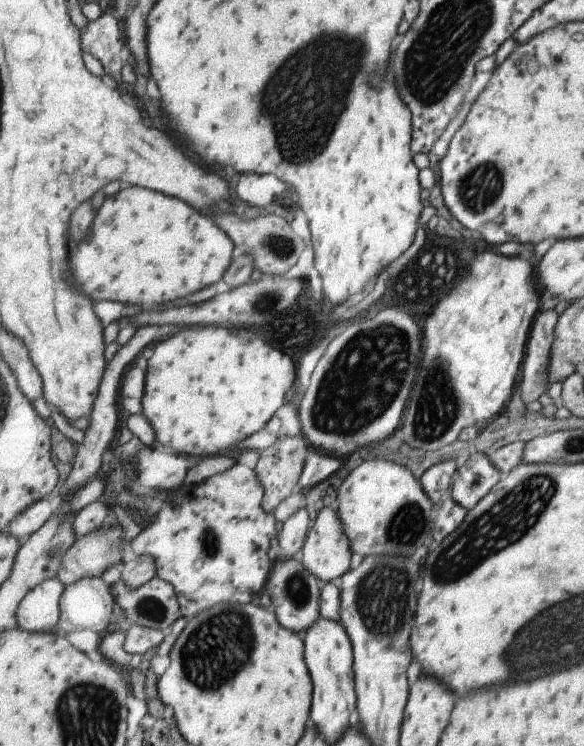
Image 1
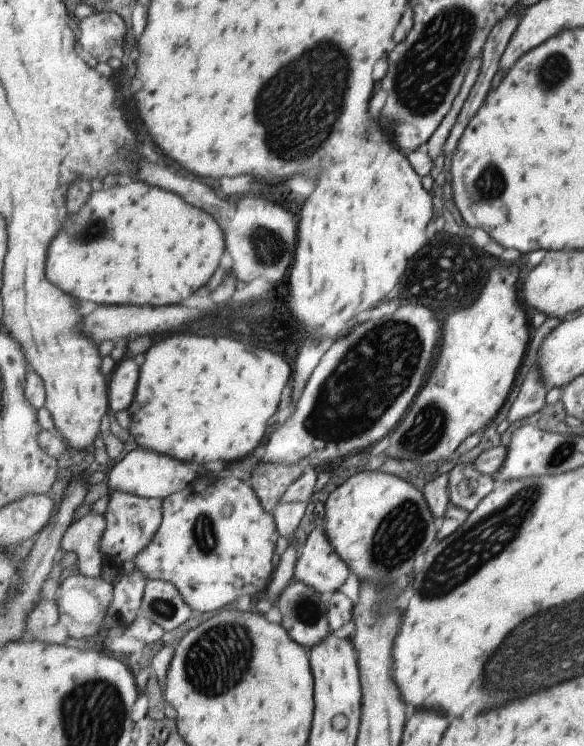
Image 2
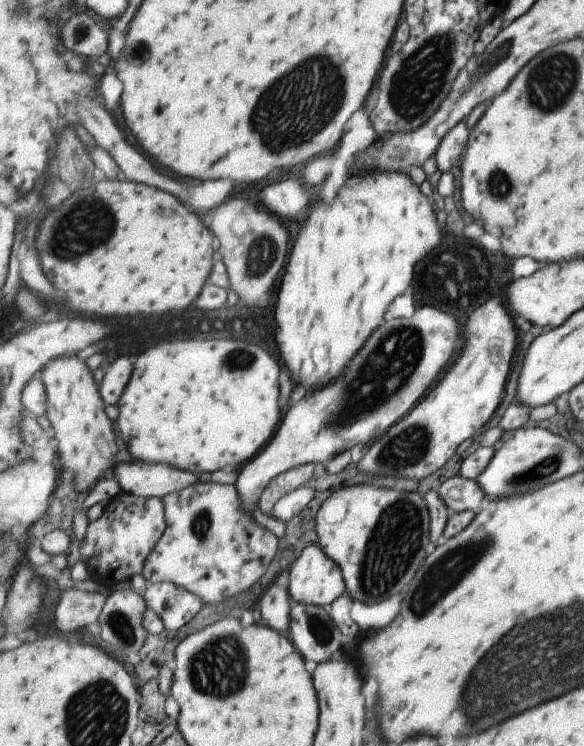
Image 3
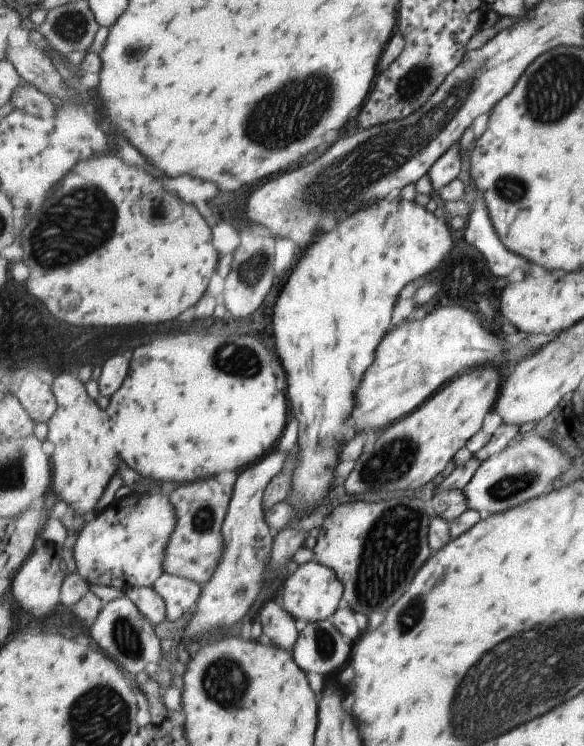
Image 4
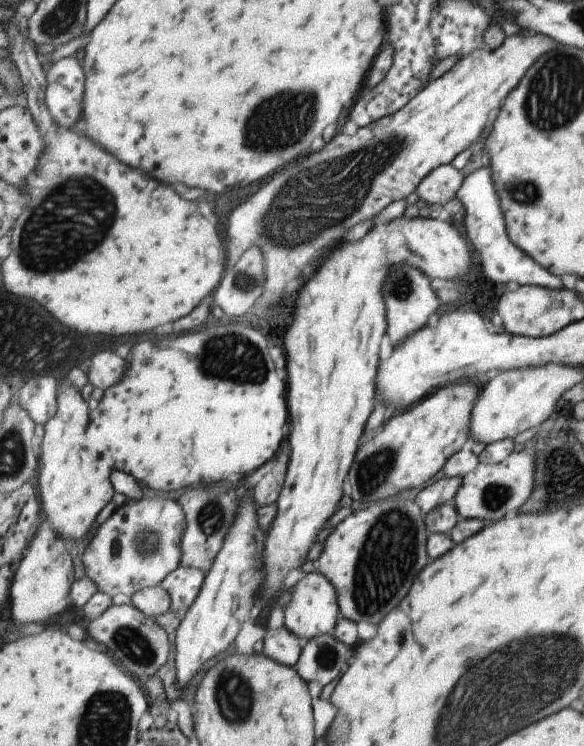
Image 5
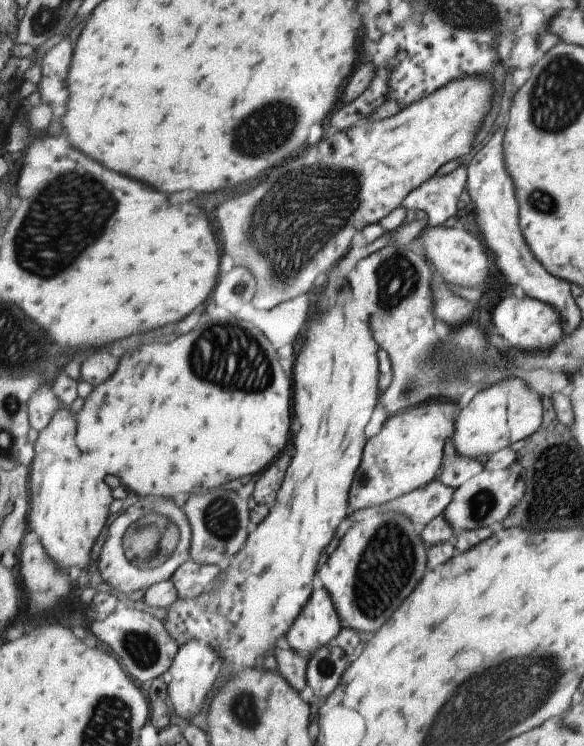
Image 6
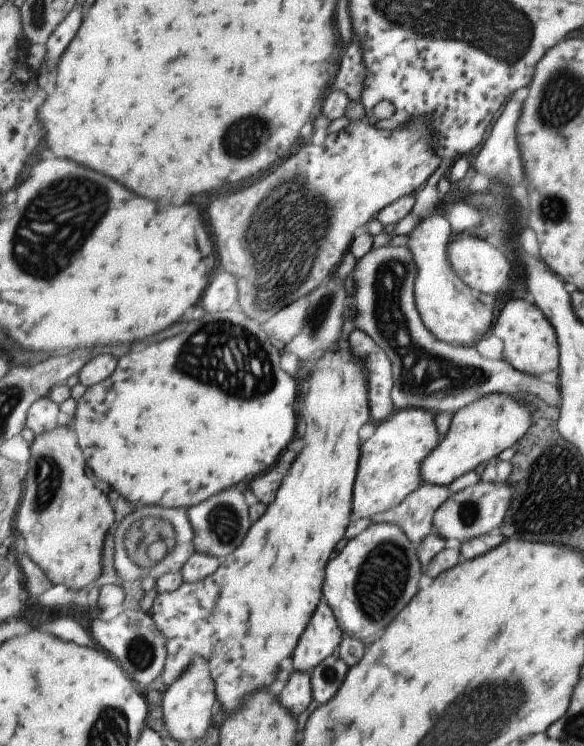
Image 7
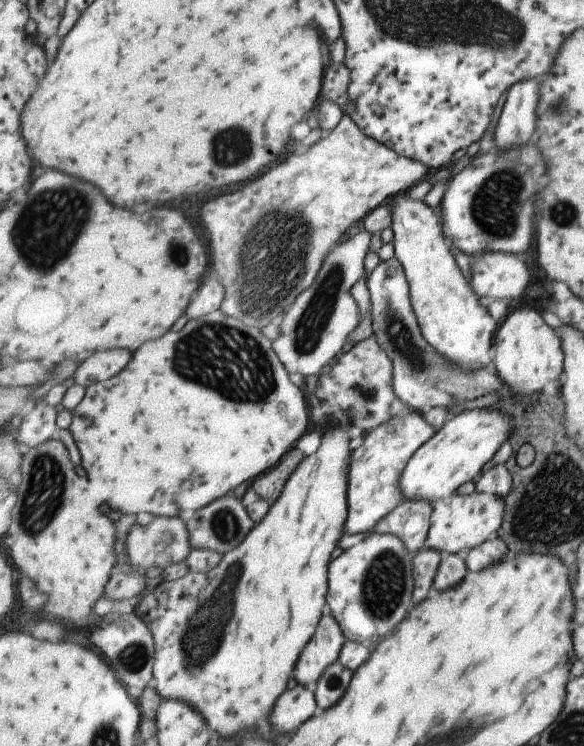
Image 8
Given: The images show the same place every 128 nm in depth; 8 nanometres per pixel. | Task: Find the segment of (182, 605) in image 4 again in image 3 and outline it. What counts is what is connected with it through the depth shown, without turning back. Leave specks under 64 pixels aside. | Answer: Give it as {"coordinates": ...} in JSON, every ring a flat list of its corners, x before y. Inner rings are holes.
{"coordinates":[[172,582,150,583,143,595,148,608,160,613,167,630,183,628,203,610,199,596]]}

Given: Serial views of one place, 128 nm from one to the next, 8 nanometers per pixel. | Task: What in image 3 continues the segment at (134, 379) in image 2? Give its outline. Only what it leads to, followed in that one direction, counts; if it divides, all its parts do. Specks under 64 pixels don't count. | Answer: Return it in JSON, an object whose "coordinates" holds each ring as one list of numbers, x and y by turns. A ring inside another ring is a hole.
{"coordinates":[[121,356,117,358,109,370,107,370,107,376,104,376,100,385,101,394,105,404,117,404,121,394,125,392,125,386,129,384,131,380,131,372,133,372,133,360,127,358,127,356]]}

